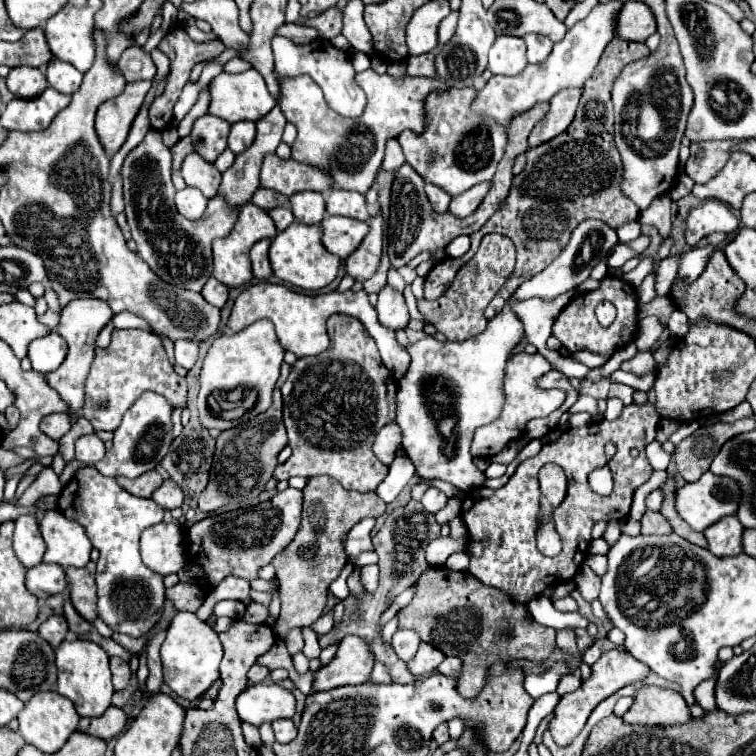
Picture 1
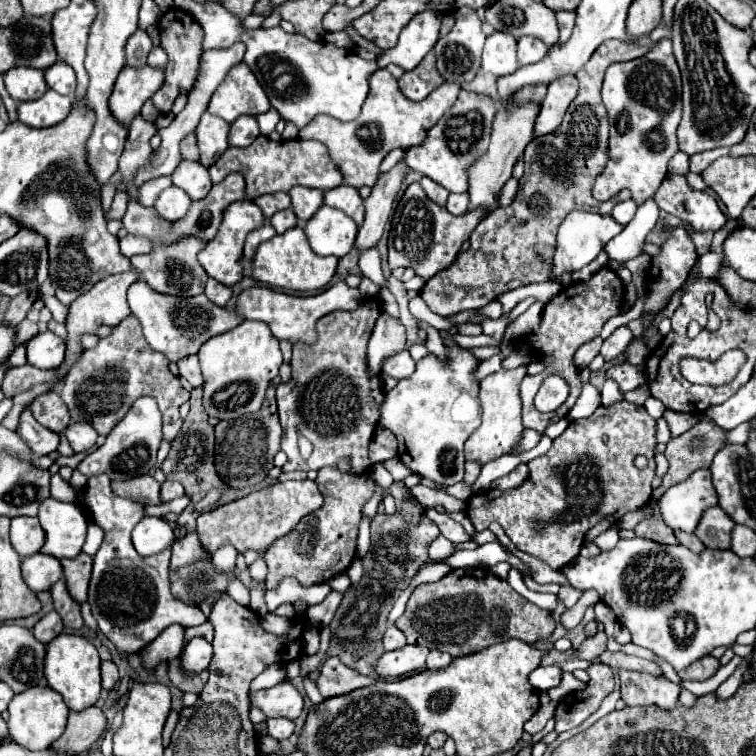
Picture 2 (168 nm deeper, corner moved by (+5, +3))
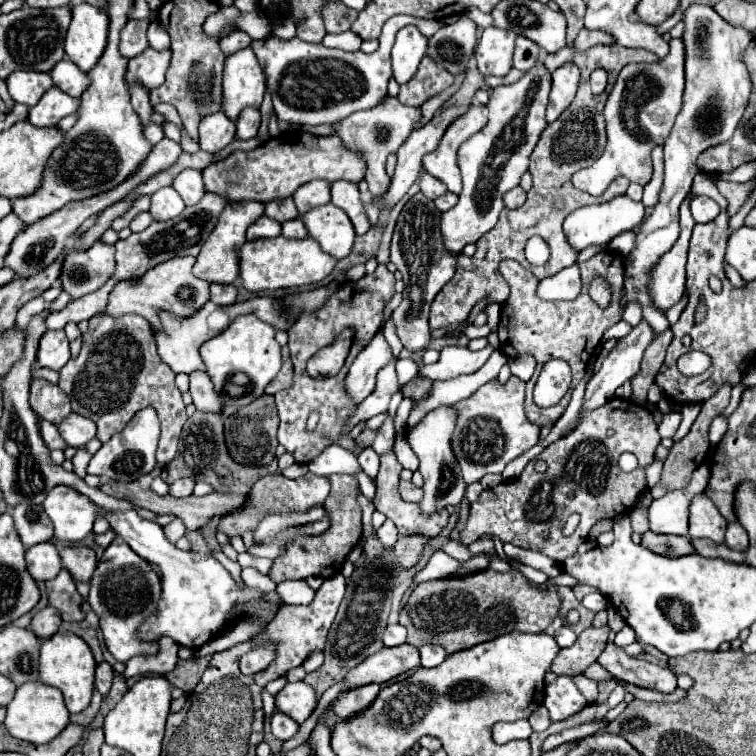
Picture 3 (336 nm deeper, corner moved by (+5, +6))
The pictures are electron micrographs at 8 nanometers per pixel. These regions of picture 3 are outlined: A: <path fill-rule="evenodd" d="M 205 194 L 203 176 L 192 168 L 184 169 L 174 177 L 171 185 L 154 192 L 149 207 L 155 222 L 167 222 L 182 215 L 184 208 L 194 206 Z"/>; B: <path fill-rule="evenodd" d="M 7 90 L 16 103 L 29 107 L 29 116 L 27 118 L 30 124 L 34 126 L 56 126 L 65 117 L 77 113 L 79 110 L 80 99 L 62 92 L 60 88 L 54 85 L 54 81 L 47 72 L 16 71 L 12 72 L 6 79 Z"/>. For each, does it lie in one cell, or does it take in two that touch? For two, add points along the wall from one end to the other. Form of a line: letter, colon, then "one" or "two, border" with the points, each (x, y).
A: two, border (171, 184), (180, 196), (187, 206)
B: two, border (54, 85), (36, 103), (29, 107)

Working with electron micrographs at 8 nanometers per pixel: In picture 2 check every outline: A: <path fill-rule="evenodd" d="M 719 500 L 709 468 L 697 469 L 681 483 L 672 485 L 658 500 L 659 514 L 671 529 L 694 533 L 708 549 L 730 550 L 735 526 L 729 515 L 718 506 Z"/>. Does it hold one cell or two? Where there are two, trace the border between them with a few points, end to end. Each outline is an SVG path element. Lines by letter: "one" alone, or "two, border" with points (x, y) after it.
A: two, border (717, 506), (711, 506), (701, 515), (693, 532)

